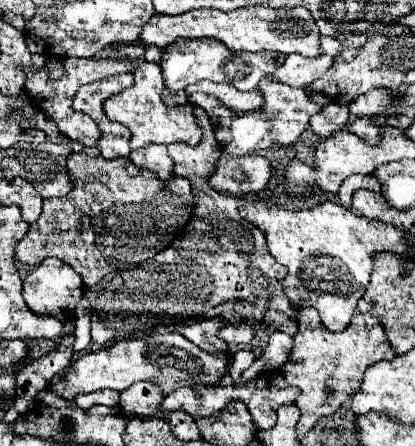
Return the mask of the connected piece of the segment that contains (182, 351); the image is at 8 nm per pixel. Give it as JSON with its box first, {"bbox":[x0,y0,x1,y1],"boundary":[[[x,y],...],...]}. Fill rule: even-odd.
{"bbox":[52,333,230,399],"boundary":[[[164,333],[164,335],[150,335],[142,339],[118,341],[112,347],[88,353],[68,365],[68,369],[52,379],[52,391],[58,397],[74,399],[84,393],[100,391],[100,389],[114,389],[124,391],[132,383],[138,381],[152,381],[160,387],[164,395],[176,391],[178,387],[192,387],[192,385],[206,385],[214,387],[220,385],[222,373],[226,373],[230,357],[228,353],[206,353],[180,333]]]}

